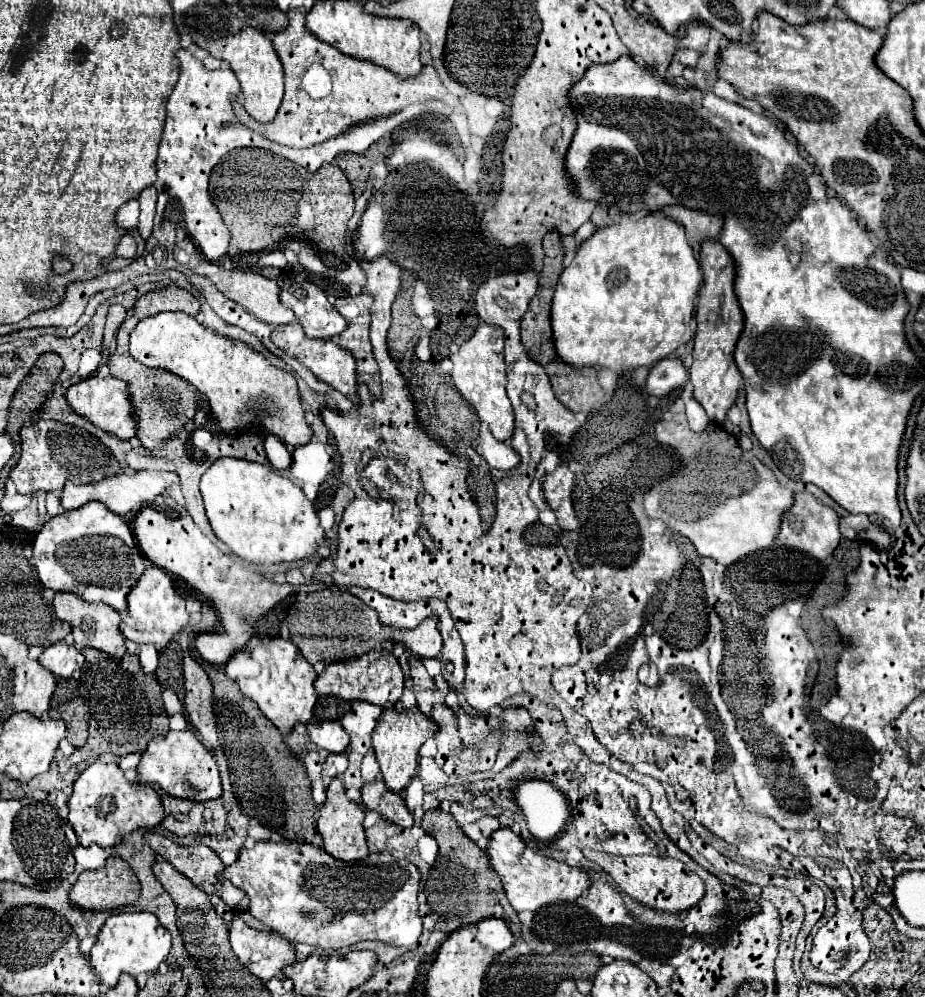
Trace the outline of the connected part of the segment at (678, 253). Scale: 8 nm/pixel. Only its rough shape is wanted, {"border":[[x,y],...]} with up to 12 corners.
{"border":[[684,225],[600,227],[552,301],[558,357],[616,373],[692,337]]}

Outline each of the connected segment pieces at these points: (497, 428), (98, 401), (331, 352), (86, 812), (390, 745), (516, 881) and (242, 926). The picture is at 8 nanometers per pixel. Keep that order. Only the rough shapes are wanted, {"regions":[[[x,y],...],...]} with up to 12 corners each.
{"regions":[[[478,325],[452,383],[498,441],[514,431],[504,329]],[[90,377],[66,391],[72,409],[120,439],[138,425],[128,383]],[[300,323],[278,325],[272,341],[318,379],[358,403],[352,353],[308,339]],[[118,763],[74,781],[68,821],[82,847],[114,847],[164,819],[152,785]],[[418,707],[382,709],[372,747],[392,791],[418,771],[436,723]],[[510,827],[488,857],[516,911],[576,901],[590,877],[532,851]],[[232,919],[230,945],[248,971],[270,981],[296,963],[288,939]]]}

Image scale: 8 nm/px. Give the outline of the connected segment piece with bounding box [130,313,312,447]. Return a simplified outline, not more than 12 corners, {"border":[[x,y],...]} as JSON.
{"border":[[186,313],[130,355],[192,383],[224,433],[312,439],[294,375]]}

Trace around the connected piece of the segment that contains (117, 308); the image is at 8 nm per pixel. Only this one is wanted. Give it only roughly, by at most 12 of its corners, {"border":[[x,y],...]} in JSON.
{"border":[[110,305],[104,329],[104,349],[116,339],[126,319],[122,305]]}

